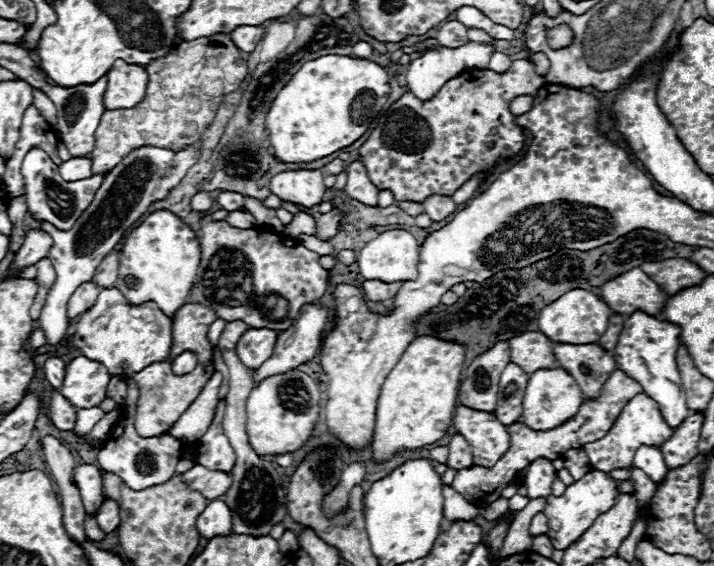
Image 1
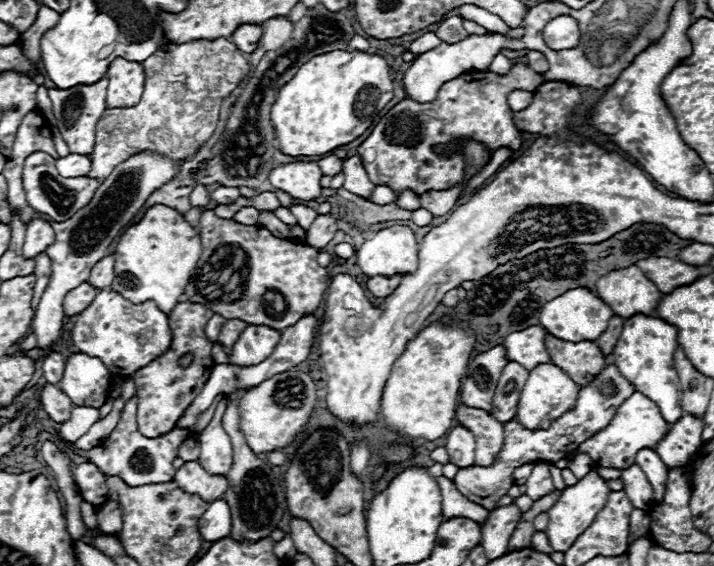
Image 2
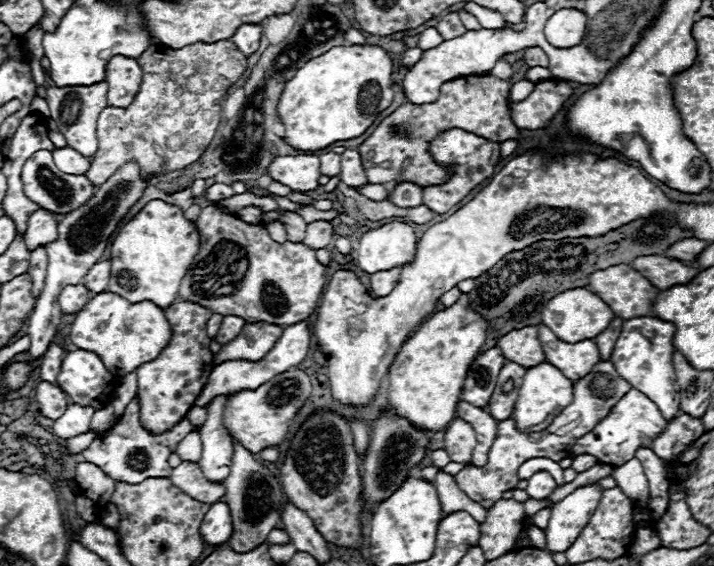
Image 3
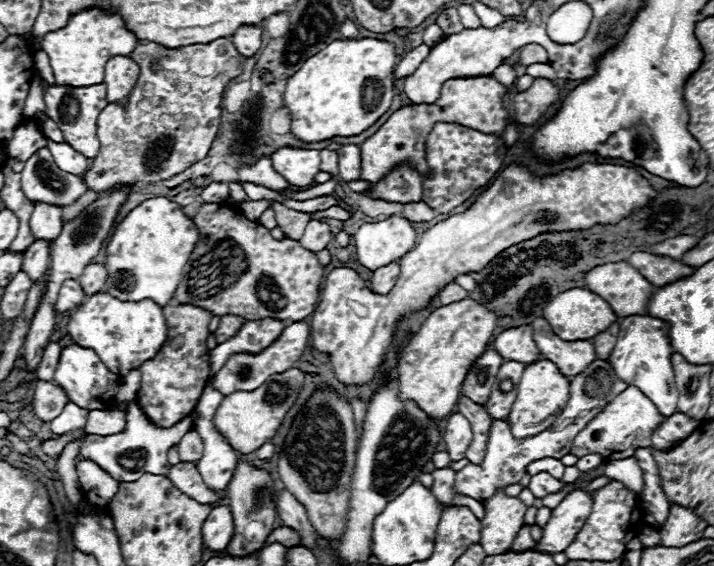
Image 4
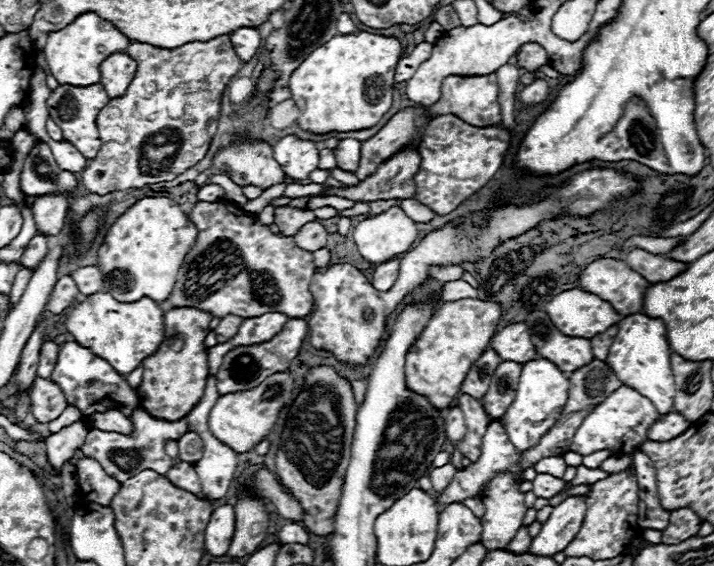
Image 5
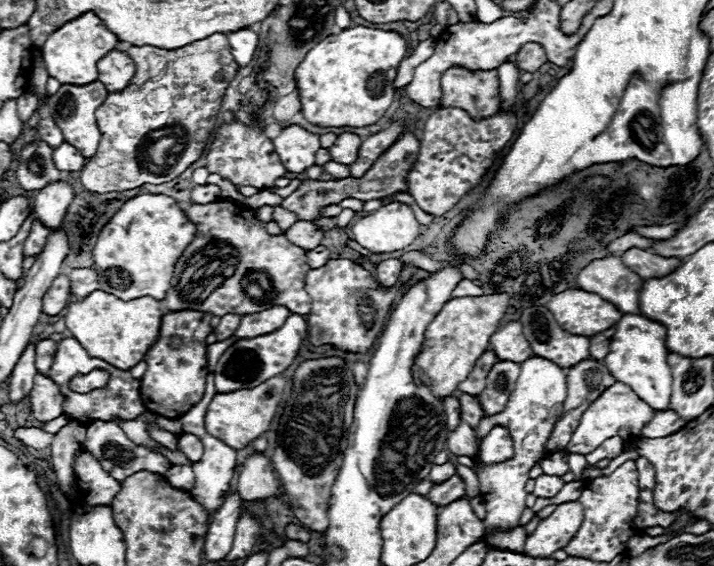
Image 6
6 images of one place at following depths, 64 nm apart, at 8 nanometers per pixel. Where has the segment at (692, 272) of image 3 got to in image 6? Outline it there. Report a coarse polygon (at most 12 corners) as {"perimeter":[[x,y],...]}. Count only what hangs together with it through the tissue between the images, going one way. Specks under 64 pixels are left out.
{"perimeter":[[642,248],[620,256],[642,278],[666,276],[680,258],[664,258]]}

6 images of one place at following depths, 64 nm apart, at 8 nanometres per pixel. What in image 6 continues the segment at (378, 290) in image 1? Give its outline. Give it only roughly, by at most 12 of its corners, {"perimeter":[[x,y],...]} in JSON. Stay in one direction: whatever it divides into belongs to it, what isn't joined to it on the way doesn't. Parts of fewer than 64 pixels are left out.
{"perimeter":[[396,258],[376,266],[380,286],[390,288],[400,278],[402,264]]}

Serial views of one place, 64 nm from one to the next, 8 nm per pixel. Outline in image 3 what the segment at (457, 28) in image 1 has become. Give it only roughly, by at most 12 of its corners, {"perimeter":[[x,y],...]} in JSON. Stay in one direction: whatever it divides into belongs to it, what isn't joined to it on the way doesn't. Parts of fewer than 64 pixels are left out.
{"perimeter":[[448,12],[438,22],[444,40],[462,36],[462,26],[456,12]]}

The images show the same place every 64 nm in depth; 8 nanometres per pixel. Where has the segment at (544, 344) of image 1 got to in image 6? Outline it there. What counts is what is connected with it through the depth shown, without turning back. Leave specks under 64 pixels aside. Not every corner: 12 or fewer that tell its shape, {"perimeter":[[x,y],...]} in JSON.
{"perimeter":[[508,322],[490,338],[498,360],[516,364],[534,356],[520,322]]}

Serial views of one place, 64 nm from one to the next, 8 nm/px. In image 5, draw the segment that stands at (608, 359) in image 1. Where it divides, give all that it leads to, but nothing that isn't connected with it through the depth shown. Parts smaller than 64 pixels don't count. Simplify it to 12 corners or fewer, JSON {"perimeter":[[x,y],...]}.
{"perimeter":[[544,310],[526,316],[536,352],[562,372],[594,360],[588,338],[572,338]]}

